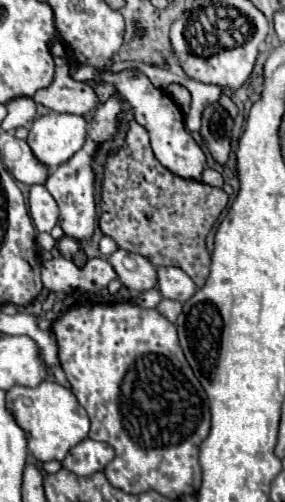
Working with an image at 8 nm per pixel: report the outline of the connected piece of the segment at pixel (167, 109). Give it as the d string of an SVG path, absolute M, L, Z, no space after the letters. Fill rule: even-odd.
M82 65L72 77L80 79L80 81L104 81L116 87L116 91L124 97L124 101L130 105L134 119L148 131L150 135L150 147L154 151L154 157L174 175L182 177L182 179L192 179L192 181L202 181L202 171L206 167L206 155L204 151L198 147L198 143L194 141L194 137L190 135L186 121L184 121L184 113L182 109L174 103L172 97L166 95L166 91L154 87L150 83L150 79L138 71L138 69L122 69L122 71L104 71L104 69L96 69L92 65Z

